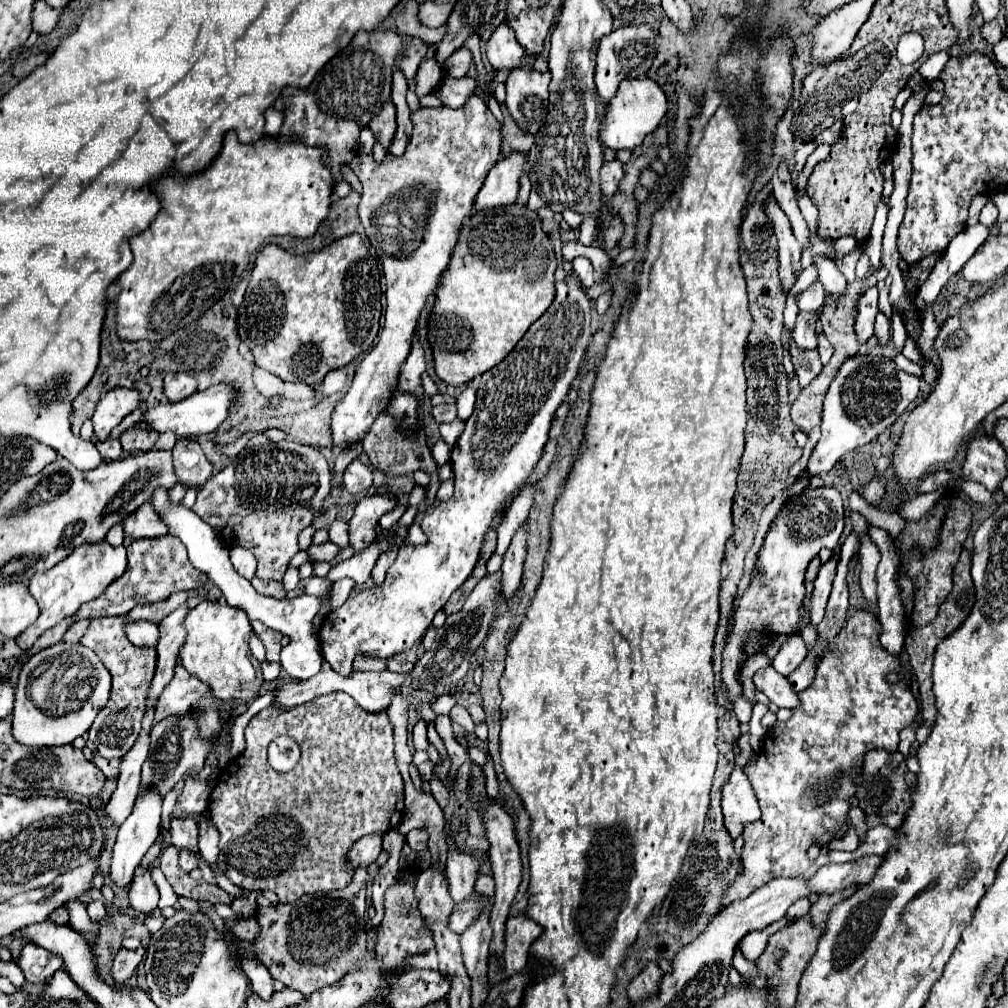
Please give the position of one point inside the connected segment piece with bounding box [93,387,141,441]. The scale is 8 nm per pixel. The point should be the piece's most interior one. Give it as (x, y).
(116, 404)

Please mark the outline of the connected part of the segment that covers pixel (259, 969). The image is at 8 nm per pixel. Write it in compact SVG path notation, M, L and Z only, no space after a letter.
M245 959L243 961L243 971L251 983L253 993L257 993L261 999L271 999L275 989L273 989L273 977L269 969L259 961L259 959Z

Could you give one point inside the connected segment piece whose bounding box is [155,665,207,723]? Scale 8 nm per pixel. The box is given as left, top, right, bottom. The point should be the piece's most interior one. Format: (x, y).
(184, 690)

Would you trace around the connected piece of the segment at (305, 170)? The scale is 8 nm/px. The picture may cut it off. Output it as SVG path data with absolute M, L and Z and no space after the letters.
M229 131L219 155L205 171L187 177L159 179L153 193L157 195L161 209L151 227L129 241L133 263L117 277L117 283L121 285L121 293L115 299L119 339L161 341L177 331L177 325L179 329L187 327L211 309L223 295L231 293L249 263L249 255L255 253L267 237L311 237L329 213L329 197L333 189L331 171L323 167L321 155L323 149L307 147L299 141L281 141L279 137L277 141L263 137L255 143L241 145L237 135Z

